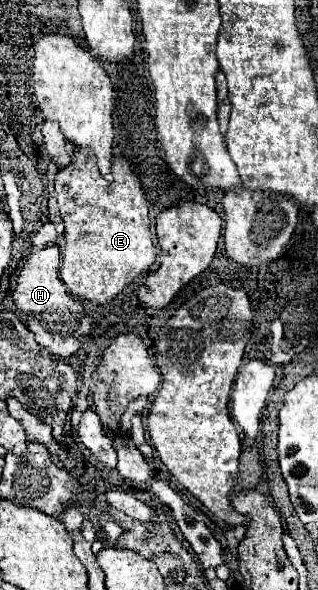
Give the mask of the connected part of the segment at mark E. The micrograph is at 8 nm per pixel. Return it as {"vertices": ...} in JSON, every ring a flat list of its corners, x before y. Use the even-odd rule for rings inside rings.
{"vertices":[[75,151,75,161,59,169,55,191,65,223,61,279,77,299,107,305,143,273,143,267,151,267,157,255,141,185,123,157,113,159,113,181,109,183,99,173,91,151]]}

